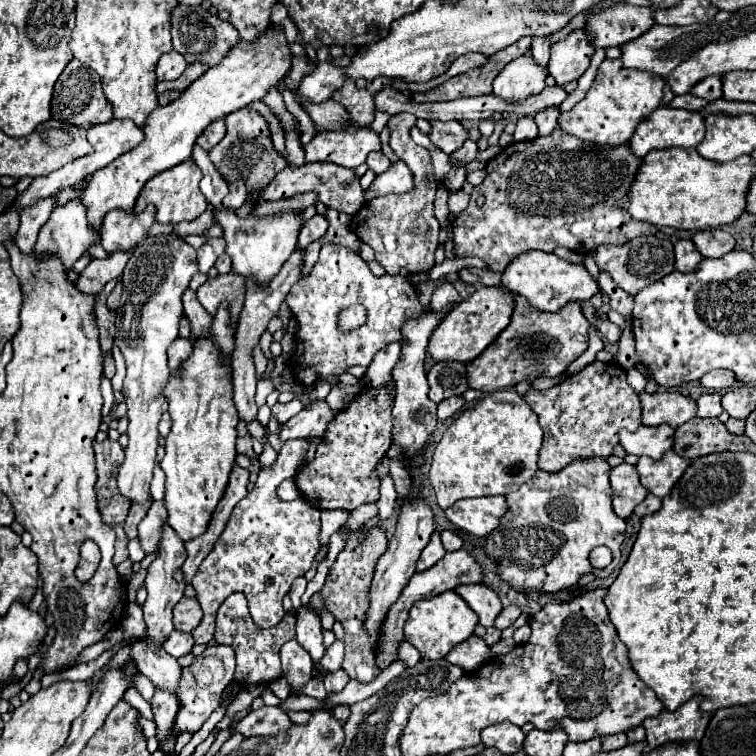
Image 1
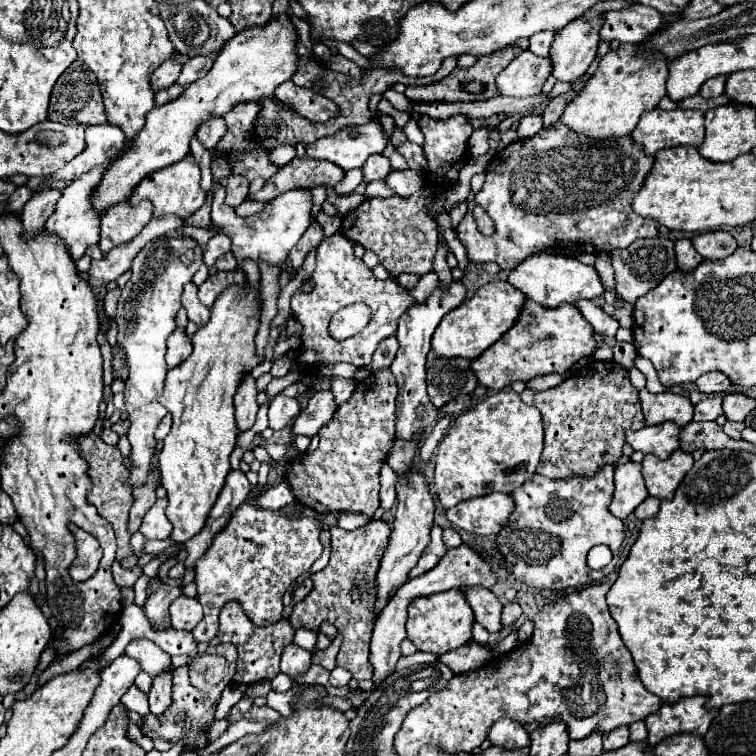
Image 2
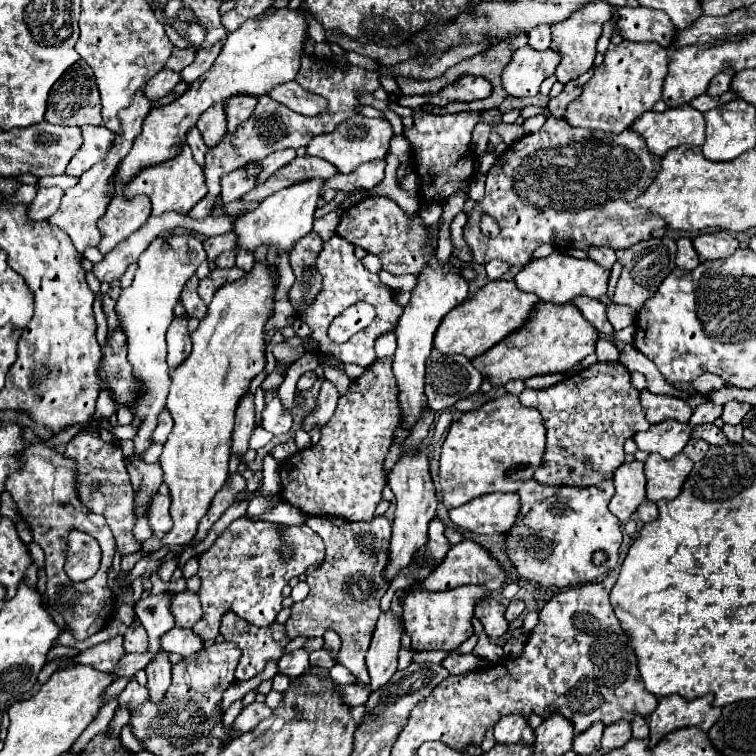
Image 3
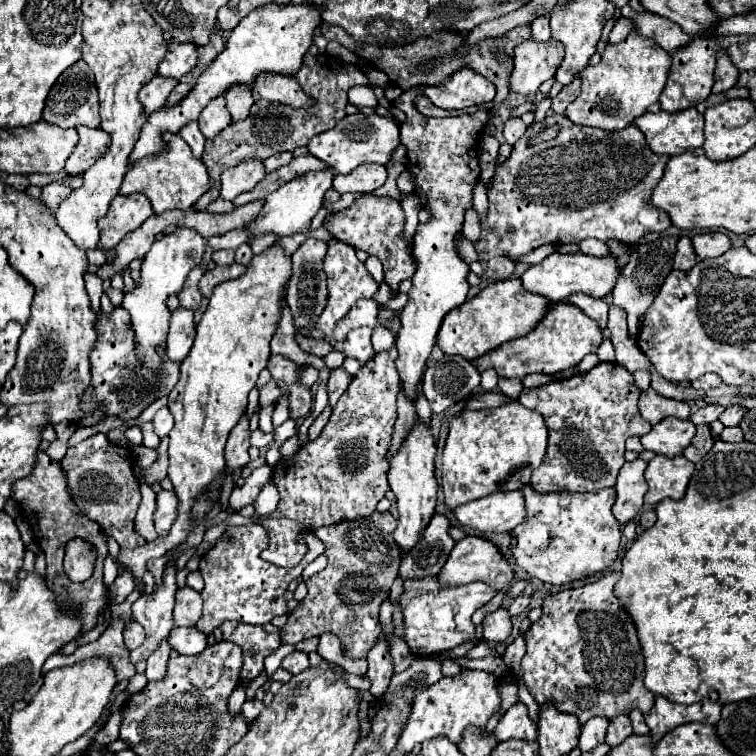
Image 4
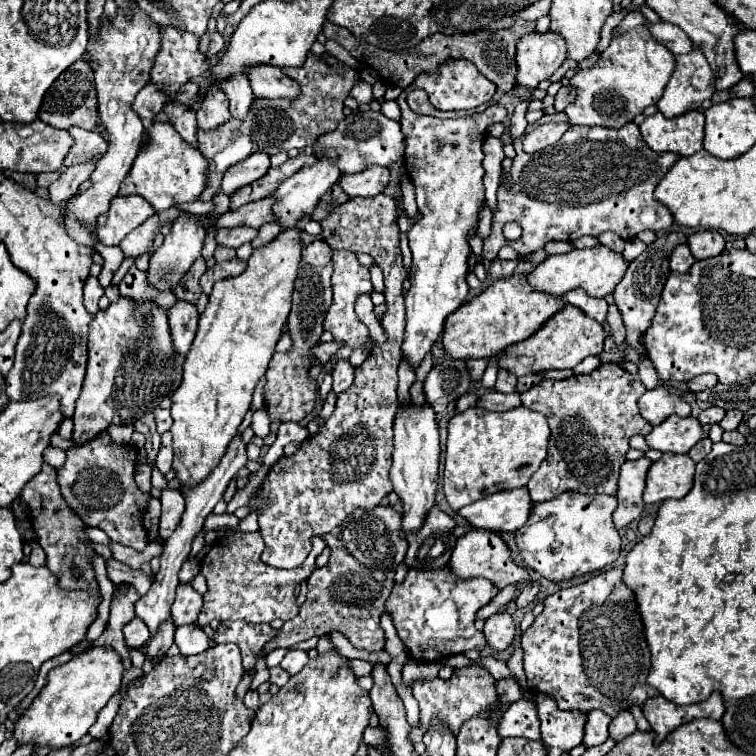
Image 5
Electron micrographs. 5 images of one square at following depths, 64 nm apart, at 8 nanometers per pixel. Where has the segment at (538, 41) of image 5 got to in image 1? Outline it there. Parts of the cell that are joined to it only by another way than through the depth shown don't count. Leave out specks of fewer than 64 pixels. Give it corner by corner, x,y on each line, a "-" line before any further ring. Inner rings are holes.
524,54
504,66
504,70
494,78
494,96
510,102
530,98
544,90
546,76
548,70
542,70
530,54

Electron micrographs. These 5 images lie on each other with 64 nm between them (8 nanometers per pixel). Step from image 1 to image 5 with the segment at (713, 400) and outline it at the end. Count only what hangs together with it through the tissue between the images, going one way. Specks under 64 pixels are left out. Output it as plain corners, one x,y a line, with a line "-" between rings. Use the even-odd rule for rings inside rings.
718,406
706,408
706,410
702,410
702,412
698,414
700,424
716,424
716,422
720,422
722,418
724,418
724,410
718,408

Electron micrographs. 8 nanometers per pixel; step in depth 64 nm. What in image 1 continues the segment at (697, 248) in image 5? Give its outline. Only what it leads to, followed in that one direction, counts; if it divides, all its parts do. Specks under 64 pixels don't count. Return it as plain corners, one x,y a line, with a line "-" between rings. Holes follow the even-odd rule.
698,230
692,240
704,258
720,258
734,250
736,244
734,238
724,230

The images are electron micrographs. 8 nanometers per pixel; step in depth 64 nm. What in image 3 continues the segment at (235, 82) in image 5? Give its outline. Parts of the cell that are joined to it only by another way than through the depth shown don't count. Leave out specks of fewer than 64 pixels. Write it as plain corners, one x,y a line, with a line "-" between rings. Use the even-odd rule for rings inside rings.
238,96
238,100
232,100
226,108
226,120
228,120
228,134
236,132
236,128
248,120
254,114
256,100
248,100
248,96

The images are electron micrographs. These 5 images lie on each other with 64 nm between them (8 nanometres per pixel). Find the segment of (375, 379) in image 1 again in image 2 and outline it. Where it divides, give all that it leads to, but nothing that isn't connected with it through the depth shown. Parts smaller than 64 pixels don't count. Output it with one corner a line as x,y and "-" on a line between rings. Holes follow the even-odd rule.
392,336
390,340
384,340
384,342
380,344
380,348
376,350
376,354
374,354
372,364
368,366
368,370
370,370
372,374
376,374
376,372
382,372
382,370
390,368
390,364
392,364
394,358
396,358
396,352
398,352
398,340
396,340
396,336

